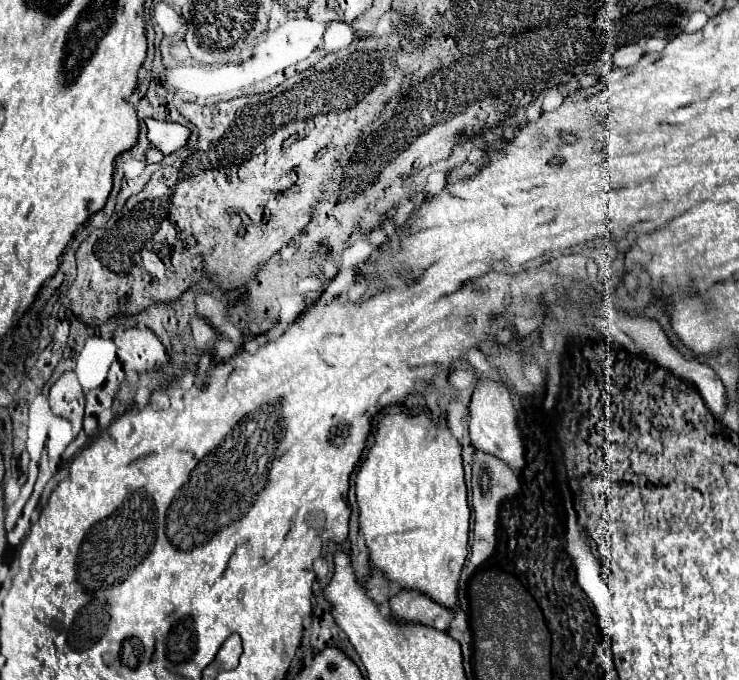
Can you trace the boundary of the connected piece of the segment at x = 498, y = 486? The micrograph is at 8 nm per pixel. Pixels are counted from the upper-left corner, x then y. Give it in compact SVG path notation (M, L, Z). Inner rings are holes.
M474 451L474 463L472 463L472 507L474 507L474 543L470 551L470 565L476 569L480 563L484 563L496 547L496 523L498 523L498 505L502 499L514 497L520 493L518 477L514 475L504 461Z

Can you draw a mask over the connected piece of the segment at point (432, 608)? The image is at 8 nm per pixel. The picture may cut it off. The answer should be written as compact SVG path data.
M400 591L390 599L392 615L400 621L424 623L446 631L458 609L448 609L420 591Z

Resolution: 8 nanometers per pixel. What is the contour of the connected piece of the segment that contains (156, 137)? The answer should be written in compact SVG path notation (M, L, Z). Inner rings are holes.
M146 119L146 125L148 125L148 139L152 141L152 147L160 149L164 155L170 155L176 149L184 147L192 133L190 127L186 127L182 123Z

